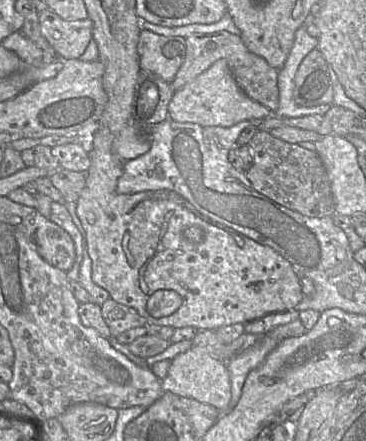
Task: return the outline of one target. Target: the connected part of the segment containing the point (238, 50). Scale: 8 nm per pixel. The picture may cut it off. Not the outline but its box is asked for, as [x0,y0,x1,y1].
[171,31,279,112]

